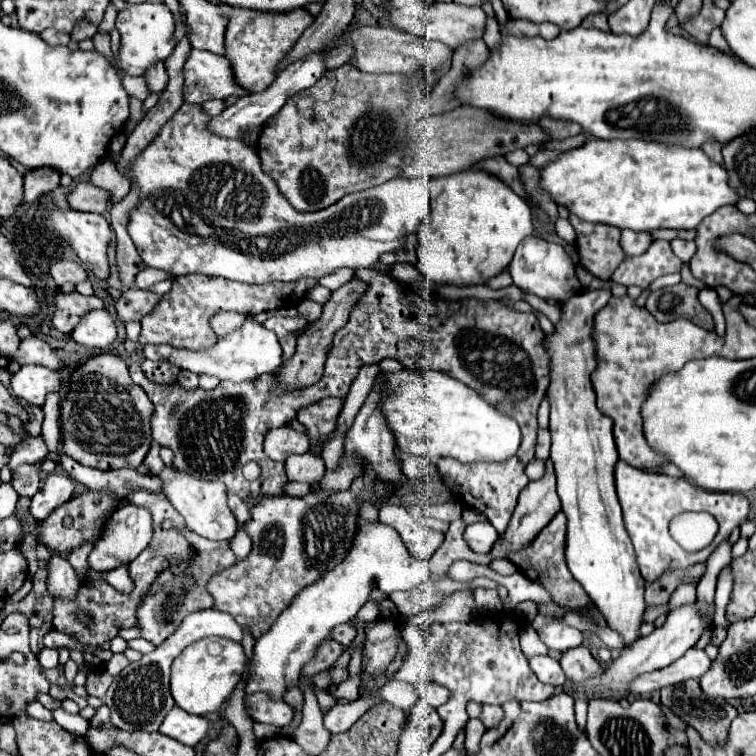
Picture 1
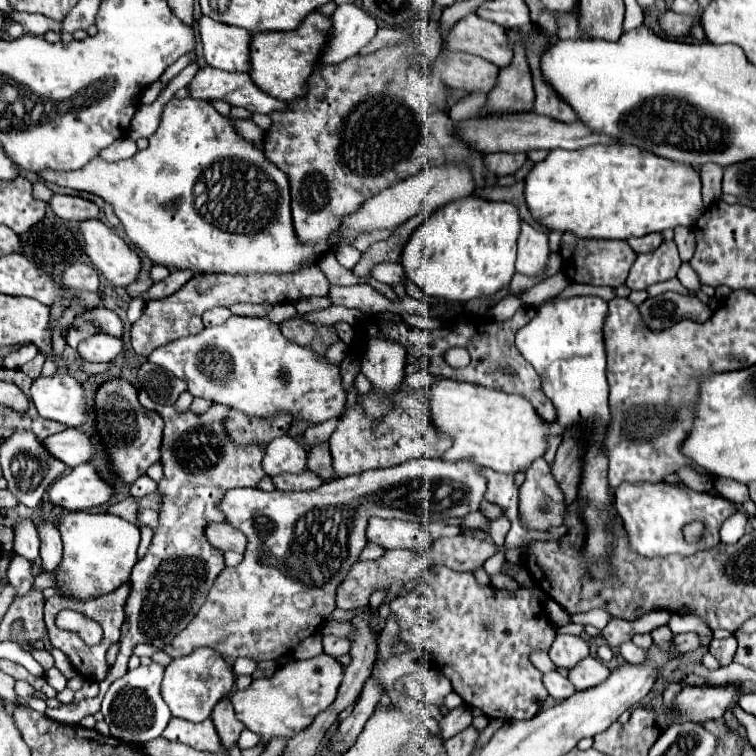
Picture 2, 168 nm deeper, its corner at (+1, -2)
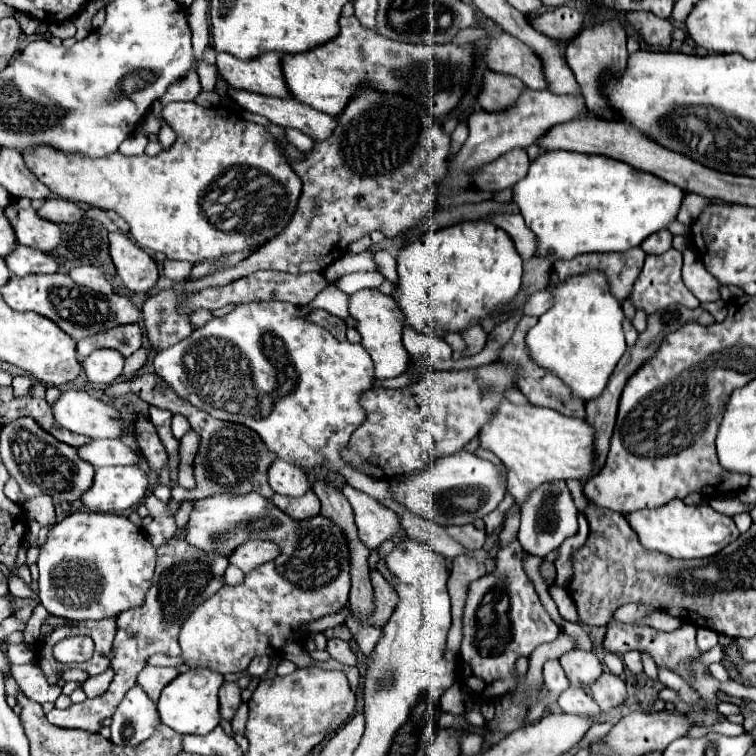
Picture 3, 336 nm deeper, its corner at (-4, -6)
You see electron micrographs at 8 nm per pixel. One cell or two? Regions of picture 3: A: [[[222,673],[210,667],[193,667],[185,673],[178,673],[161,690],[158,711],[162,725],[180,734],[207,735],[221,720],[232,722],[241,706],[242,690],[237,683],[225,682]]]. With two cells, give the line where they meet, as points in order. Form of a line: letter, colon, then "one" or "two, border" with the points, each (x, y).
A: two, border (224, 681), (217, 694), (219, 715), (222, 719)

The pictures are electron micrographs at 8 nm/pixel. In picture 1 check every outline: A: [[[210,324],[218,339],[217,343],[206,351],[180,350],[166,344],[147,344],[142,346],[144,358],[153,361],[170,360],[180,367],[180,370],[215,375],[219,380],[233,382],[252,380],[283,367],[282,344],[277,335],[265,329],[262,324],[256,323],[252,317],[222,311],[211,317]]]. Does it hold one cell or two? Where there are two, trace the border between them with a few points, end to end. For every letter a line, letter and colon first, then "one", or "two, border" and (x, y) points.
A: two, border (246, 317), (241, 325), (231, 332), (218, 337)

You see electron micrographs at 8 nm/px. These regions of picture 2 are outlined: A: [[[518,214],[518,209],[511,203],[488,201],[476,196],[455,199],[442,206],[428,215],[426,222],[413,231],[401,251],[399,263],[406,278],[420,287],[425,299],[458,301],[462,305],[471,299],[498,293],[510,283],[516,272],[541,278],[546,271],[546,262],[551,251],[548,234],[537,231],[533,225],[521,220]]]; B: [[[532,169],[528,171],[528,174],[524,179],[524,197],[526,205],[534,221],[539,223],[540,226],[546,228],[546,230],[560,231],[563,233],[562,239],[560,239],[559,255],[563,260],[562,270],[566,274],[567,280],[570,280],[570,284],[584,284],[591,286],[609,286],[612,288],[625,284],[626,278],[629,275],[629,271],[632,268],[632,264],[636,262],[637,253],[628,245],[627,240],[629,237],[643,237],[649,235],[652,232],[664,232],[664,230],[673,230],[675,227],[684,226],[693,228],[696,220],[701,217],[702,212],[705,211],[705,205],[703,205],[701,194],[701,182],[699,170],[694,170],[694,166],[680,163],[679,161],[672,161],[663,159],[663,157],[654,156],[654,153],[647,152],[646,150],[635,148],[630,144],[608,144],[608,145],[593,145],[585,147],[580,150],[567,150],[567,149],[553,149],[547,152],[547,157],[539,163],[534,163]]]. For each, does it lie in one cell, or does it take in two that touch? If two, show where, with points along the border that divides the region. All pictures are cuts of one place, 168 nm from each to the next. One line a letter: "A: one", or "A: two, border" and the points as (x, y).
A: two, border (521, 220), (516, 239), (517, 253), (514, 261), (514, 269), (516, 271)
B: two, border (563, 234), (570, 233), (580, 239), (626, 240)

